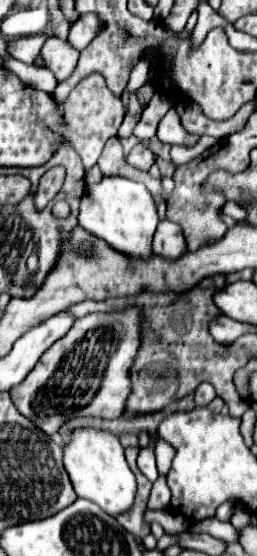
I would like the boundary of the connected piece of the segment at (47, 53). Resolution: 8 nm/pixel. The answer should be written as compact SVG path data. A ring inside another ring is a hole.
M49 37L41 49L41 57L45 61L45 67L53 71L57 83L71 77L71 73L77 67L79 51L75 51L67 41L61 41L57 37Z

